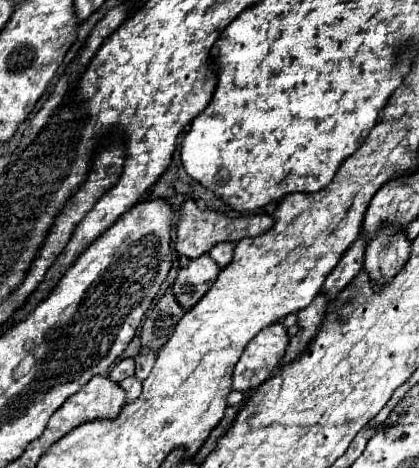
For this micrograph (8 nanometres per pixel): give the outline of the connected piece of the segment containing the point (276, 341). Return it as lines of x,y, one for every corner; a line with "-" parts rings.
271,324
261,330
245,348
241,360
235,366
233,390
251,392
261,386
271,372
279,366
289,344
289,334
283,324

